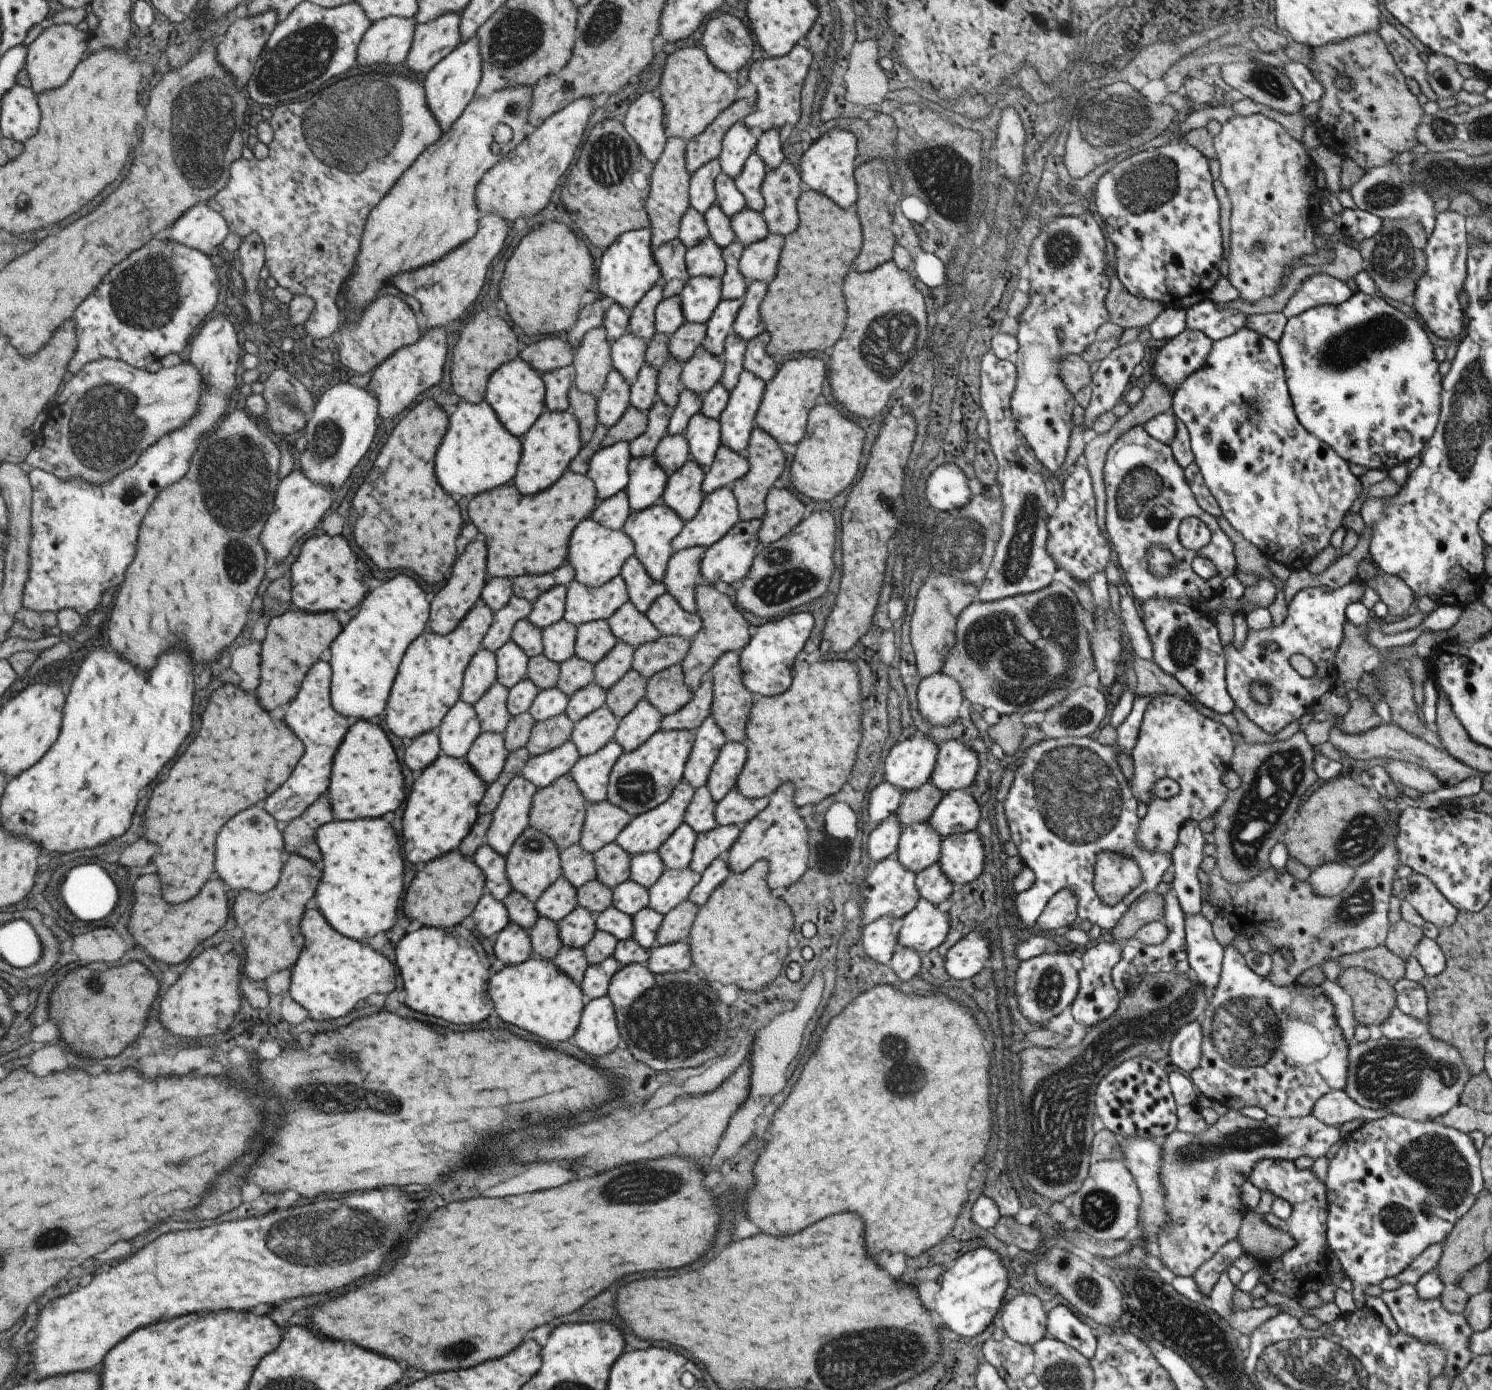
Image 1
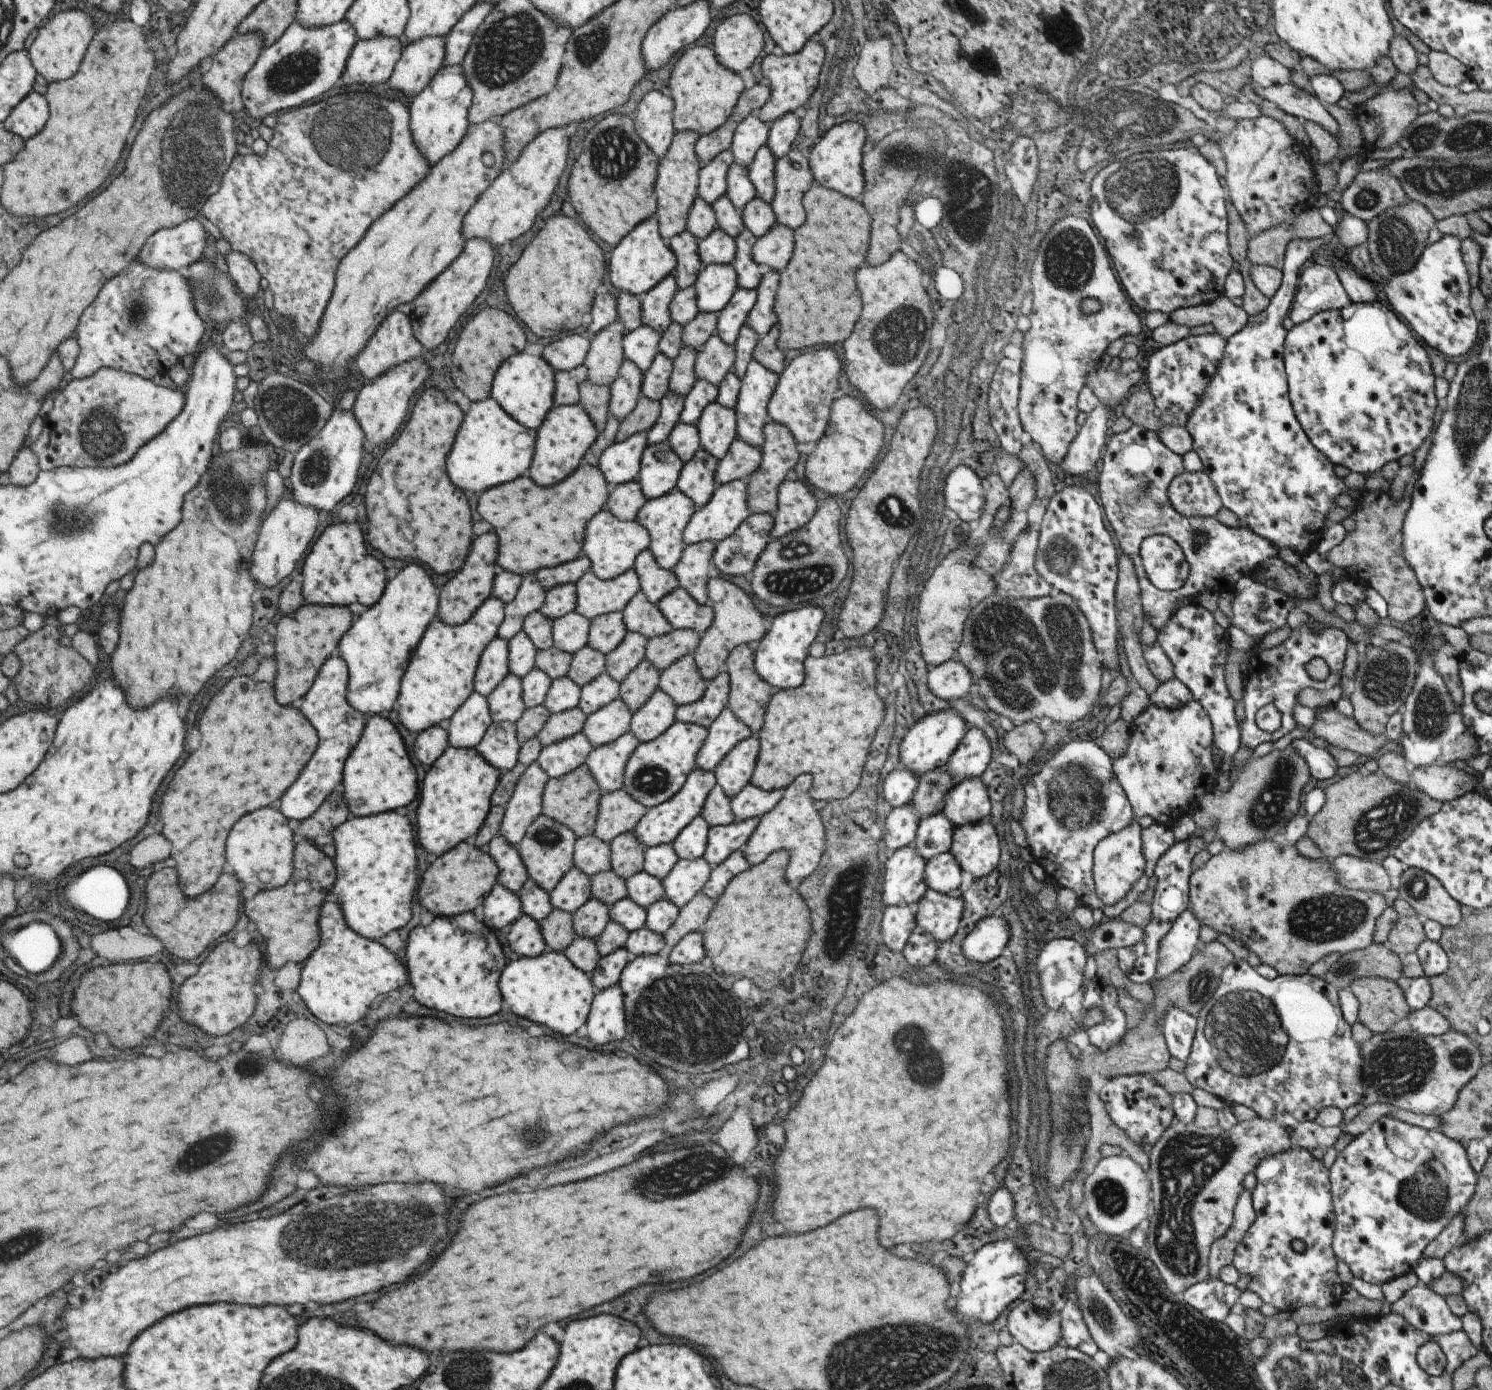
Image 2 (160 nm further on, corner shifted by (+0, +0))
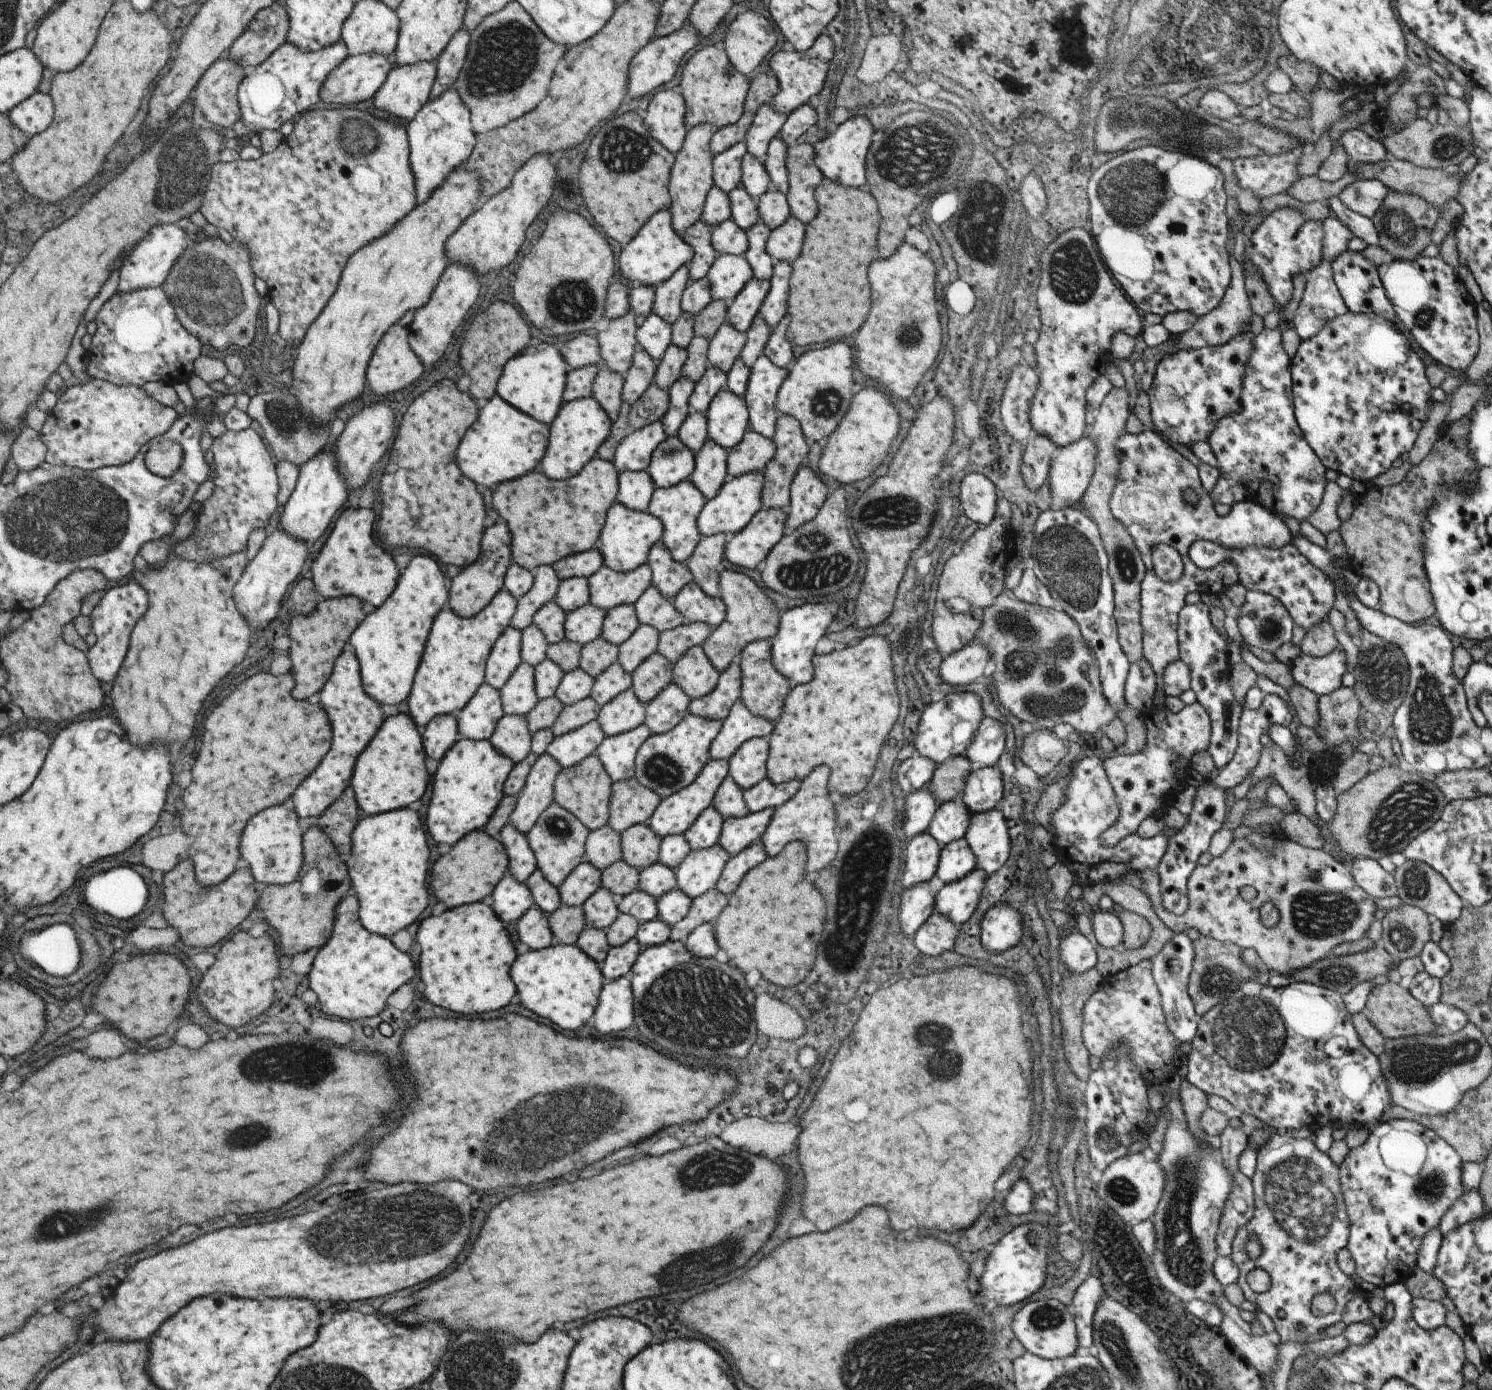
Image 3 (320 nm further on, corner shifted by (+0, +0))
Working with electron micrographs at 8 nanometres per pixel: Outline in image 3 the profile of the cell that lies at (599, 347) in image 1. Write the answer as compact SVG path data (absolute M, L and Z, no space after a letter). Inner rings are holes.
M633 311L614 319L602 322L598 328L598 340L601 364L617 374L624 375L631 366L633 353L636 351L637 330Z

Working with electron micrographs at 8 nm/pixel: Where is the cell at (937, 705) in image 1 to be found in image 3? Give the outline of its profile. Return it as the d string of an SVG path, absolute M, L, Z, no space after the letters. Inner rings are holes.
M969 641L959 650L943 657L939 675L947 686L965 686L977 680L985 670L990 652L979 642Z

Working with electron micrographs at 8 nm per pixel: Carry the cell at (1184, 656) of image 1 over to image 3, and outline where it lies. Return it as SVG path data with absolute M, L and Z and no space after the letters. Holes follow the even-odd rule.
M1201 601L1192 605L1184 604L1177 615L1176 633L1178 658L1188 668L1190 689L1195 693L1196 701L1205 709L1210 720L1210 735L1206 750L1215 768L1219 770L1232 759L1237 748L1238 718L1244 709L1234 698L1228 683L1230 666L1227 643L1211 625L1207 608Z

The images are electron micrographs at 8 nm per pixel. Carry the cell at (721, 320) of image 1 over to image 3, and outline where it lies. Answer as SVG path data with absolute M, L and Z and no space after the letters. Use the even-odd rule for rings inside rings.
M751 277L746 285L728 302L726 308L726 320L739 332L746 332L751 320L758 314L761 302L769 290L767 280L757 280Z

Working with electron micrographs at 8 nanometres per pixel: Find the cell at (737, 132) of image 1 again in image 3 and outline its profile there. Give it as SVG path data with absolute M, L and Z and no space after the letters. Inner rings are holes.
M768 104L757 109L744 136L743 142L746 146L746 153L763 163L769 140L778 135L785 118L785 114L779 114L779 112L771 110L771 106Z

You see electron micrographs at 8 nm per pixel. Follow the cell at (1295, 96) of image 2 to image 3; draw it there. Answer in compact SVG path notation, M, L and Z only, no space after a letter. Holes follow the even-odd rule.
M1351 129L1341 133L1338 141L1348 156L1347 170L1351 170L1353 164L1377 163L1389 158L1381 140L1369 137L1361 129Z

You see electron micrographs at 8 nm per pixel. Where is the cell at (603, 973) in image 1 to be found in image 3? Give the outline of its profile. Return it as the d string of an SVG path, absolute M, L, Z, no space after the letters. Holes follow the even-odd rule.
M635 937L616 947L610 947L600 964L600 973L604 982L617 977L628 976L632 964L641 952L641 946Z

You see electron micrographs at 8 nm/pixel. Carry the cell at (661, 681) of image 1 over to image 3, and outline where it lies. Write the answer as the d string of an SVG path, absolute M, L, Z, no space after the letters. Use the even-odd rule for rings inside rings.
M701 645L688 648L672 668L672 682L691 699L713 690L720 672L705 656Z

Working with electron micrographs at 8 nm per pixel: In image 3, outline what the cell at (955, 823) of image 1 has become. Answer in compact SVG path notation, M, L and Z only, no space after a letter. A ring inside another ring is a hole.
M995 765L971 771L958 799L965 803L970 814L984 813L998 806L1003 790L1002 774Z

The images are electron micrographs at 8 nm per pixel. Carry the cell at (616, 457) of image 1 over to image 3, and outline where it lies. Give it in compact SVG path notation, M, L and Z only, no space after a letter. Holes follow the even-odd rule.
M655 421L625 435L616 446L613 466L617 474L623 471L645 471L652 452L667 438L661 421Z

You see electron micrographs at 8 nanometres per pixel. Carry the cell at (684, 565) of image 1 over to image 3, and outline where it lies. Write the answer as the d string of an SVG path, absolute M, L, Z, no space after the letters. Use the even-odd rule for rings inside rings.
M715 533L699 539L690 557L685 561L699 588L710 597L719 596L718 574L724 558L724 546L728 536Z

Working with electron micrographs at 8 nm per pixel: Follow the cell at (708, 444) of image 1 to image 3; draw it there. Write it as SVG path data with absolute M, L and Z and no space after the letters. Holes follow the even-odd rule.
M727 388L719 389L709 403L706 416L708 438L728 450L735 446L748 426L748 410L743 397Z

